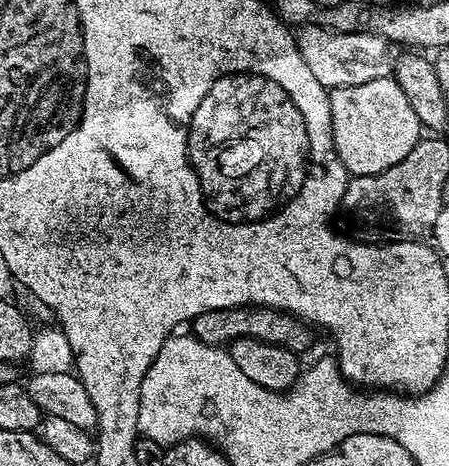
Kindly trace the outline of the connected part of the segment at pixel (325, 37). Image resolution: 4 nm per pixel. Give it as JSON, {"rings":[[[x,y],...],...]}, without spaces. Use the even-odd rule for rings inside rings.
{"rings":[[[308,23],[298,28],[295,47],[305,57],[305,65],[313,72],[313,77],[328,89],[345,85],[361,85],[365,81],[380,78],[388,70],[388,40],[374,31],[334,31],[328,27],[318,27]]]}

